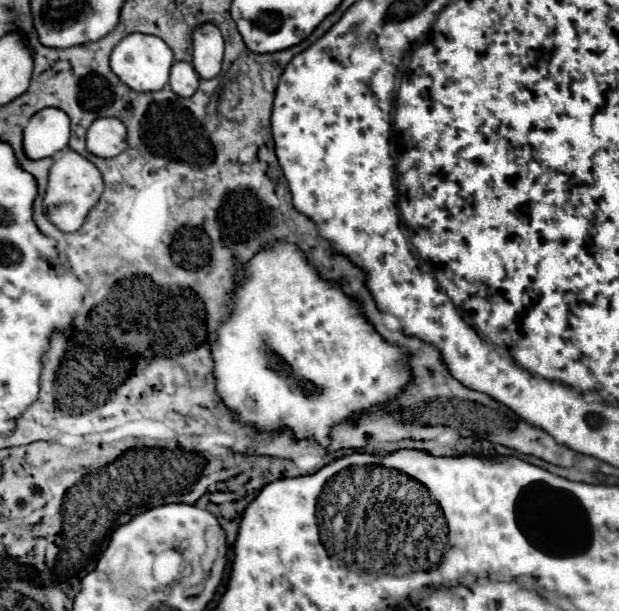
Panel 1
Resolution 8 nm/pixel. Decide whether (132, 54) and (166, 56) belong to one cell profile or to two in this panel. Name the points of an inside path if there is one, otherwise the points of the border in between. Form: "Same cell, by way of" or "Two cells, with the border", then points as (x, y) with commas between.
Same cell, by way of (153, 53)

